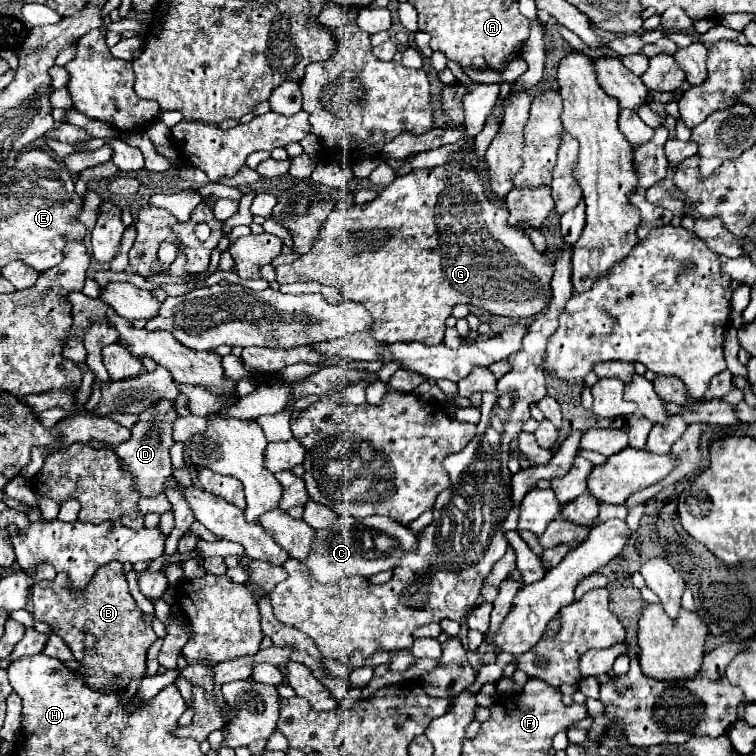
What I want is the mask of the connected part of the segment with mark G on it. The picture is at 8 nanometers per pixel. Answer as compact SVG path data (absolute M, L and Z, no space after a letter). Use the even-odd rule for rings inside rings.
M445 163L439 167L431 167L431 169L413 169L407 175L395 177L393 183L389 183L373 201L365 203L365 205L357 205L353 203L351 207L347 207L345 211L331 211L327 217L327 223L323 225L323 231L317 239L317 243L313 245L313 249L301 257L297 257L293 263L289 265L281 265L277 267L277 283L297 283L297 281L319 281L321 285L337 287L339 291L343 291L345 300L359 301L367 307L367 311L373 317L373 325L369 329L373 339L379 341L403 341L403 343L411 343L411 341L419 341L423 345L439 345L443 343L443 333L445 333L445 319L451 315L451 309L457 303L465 303L465 305L473 305L479 309L485 309L489 313L495 315L505 315L511 319L519 319L519 317L531 317L535 313L545 311L549 299L551 299L551 277L553 277L553 259L545 257L541 253L537 253L537 249L529 243L525 245L523 237L519 237L517 229L511 229L507 223L509 211L503 209L497 201L493 201L485 189L485 181L479 175L479 169L469 167L467 171L461 171L457 163Z

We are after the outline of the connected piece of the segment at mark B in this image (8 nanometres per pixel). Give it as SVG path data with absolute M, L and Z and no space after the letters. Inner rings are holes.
M107 563L107 567L99 567L83 591L67 591L67 575L57 573L53 581L39 581L31 595L35 619L49 623L71 647L75 659L83 661L79 671L87 675L89 687L123 691L131 679L145 673L147 649L157 641L157 635L141 621L141 609L129 593L121 563ZM83 631L91 631L99 637L99 647L95 647L95 651L83 651Z

